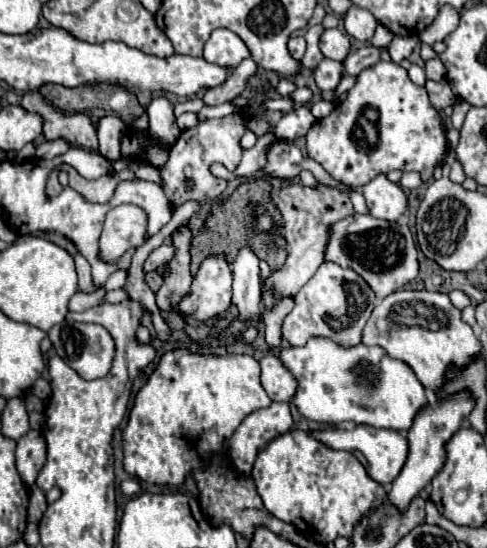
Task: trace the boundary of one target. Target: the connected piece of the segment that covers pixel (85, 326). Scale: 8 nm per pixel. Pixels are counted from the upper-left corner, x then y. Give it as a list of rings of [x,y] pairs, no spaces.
[[[63,321],[59,325],[55,325],[47,337],[51,339],[55,353],[71,367],[75,369],[83,379],[99,379],[105,377],[111,369],[111,361],[115,355],[115,343],[111,339],[111,335],[107,333],[105,327],[101,325],[93,325],[93,323],[71,323],[71,321]]]

